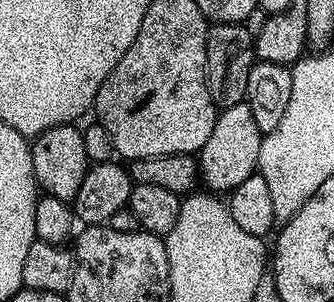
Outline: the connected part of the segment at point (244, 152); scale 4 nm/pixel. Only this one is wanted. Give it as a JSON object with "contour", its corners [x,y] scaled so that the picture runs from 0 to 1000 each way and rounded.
{"contour":[[[740,341],[686,351],[647,381],[638,444],[626,444],[626,470],[590,510],[590,556],[602,596],[623,609],[644,642],[689,642],[704,632],[734,589],[766,579],[775,553],[775,500],[793,440],[769,430],[769,401],[757,391],[757,364]]]}

